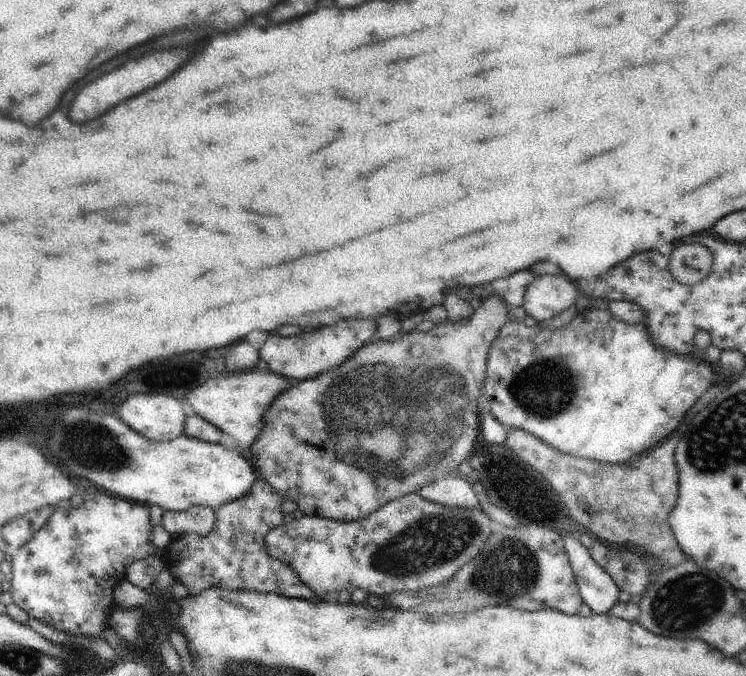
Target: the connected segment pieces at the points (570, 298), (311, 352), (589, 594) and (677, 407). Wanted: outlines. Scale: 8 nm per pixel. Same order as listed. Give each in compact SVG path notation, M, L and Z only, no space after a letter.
M536 276L521 306L526 316L539 323L568 310L579 294L577 285L566 276Z
M340 320L340 324L318 328L308 334L296 334L290 338L270 336L260 350L260 358L266 362L262 368L270 374L278 374L293 380L294 383L316 378L319 374L330 372L344 364L348 358L354 356L358 348L369 344L370 338L376 334L376 320Z
M567 534L562 538L564 550L570 558L570 566L572 566L572 572L574 573L574 580L581 596L581 601L587 604L592 612L597 615L607 613L616 602L618 602L618 596L620 591L618 586L614 584L614 580L610 578L609 574L606 574L599 564L596 564L595 560L592 560L592 556L588 554L588 549L580 543L577 537Z
M590 308L579 312L568 324L555 330L540 328L538 325L528 327L524 325L524 321L519 324L507 322L498 332L487 356L487 375L483 382L483 397L489 404L490 414L508 430L512 430L512 428L526 430L526 432L534 434L536 438L546 440L548 444L552 444L568 454L574 454L574 456L584 456L584 458L592 458L598 462L608 462L608 464L624 464L630 458L637 457L640 452L652 448L654 444L658 444L662 438L666 438L670 432L676 430L682 416L711 387L714 370L716 370L716 364L711 365L709 362L696 360L692 356L678 356L666 348L656 348L646 324L626 324L626 322L620 322L618 318L614 318L614 314L609 309Z

